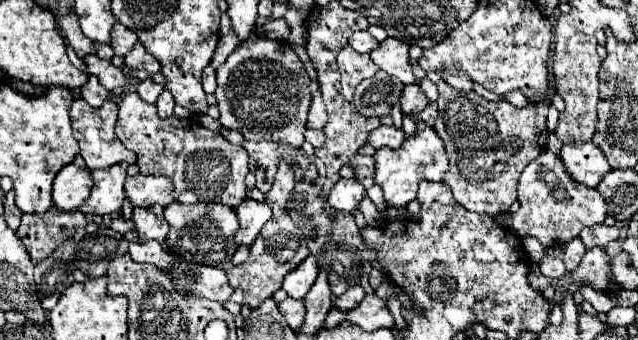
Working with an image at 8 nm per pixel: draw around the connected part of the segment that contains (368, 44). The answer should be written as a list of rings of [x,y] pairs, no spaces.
[[[356,31],[350,35],[348,43],[358,51],[358,53],[370,53],[372,49],[378,47],[378,41],[368,33],[368,31]]]

